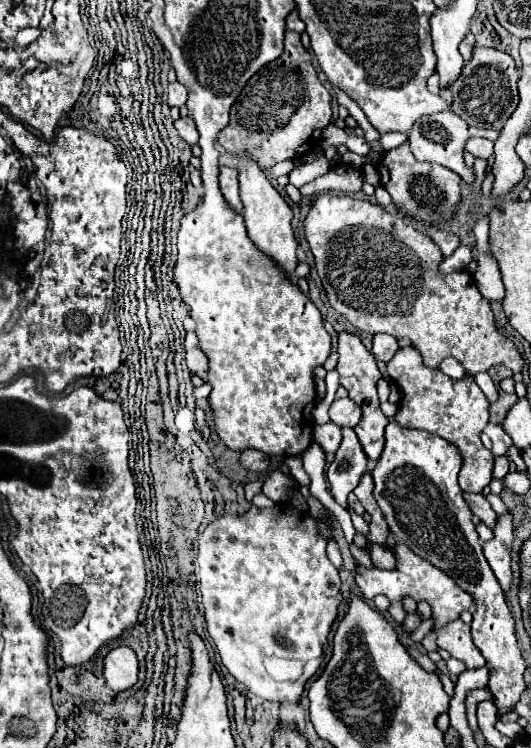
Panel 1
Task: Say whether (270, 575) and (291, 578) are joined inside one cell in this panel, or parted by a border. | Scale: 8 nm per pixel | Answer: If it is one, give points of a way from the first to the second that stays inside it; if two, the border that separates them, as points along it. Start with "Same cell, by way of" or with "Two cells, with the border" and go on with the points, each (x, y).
Same cell, by way of (280, 577)

